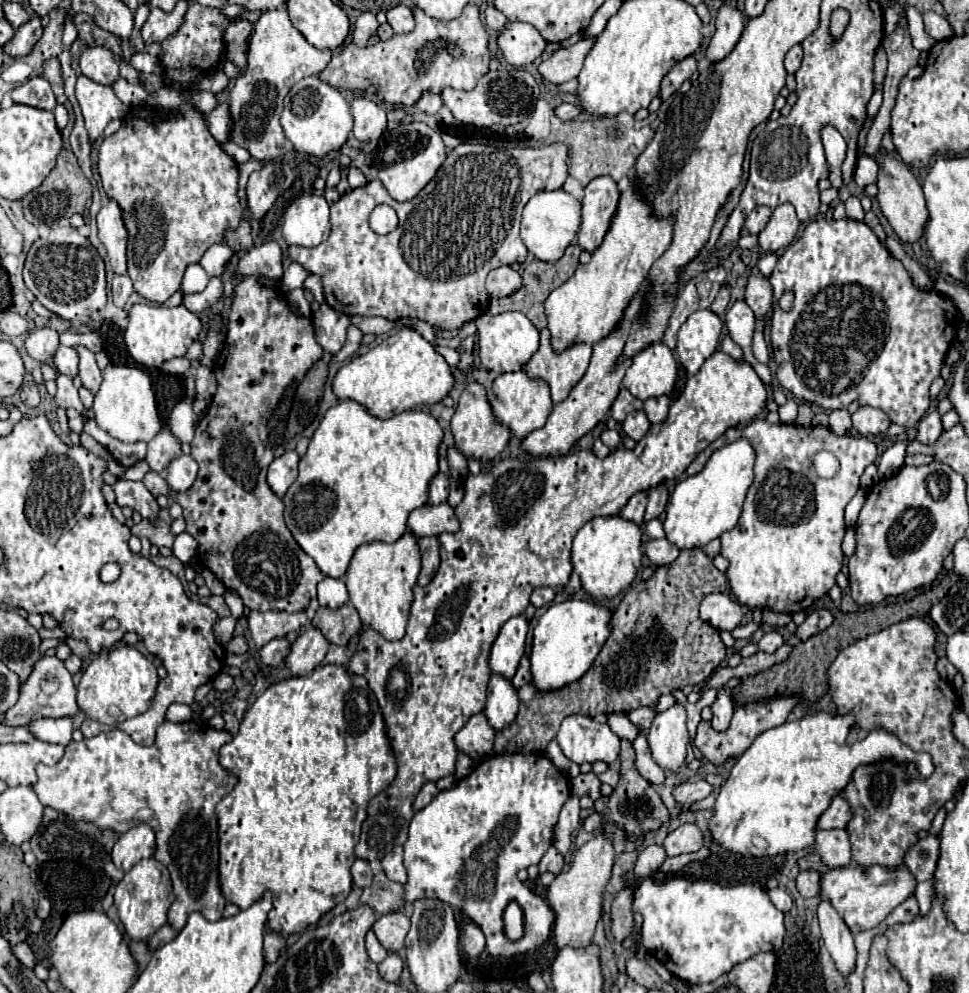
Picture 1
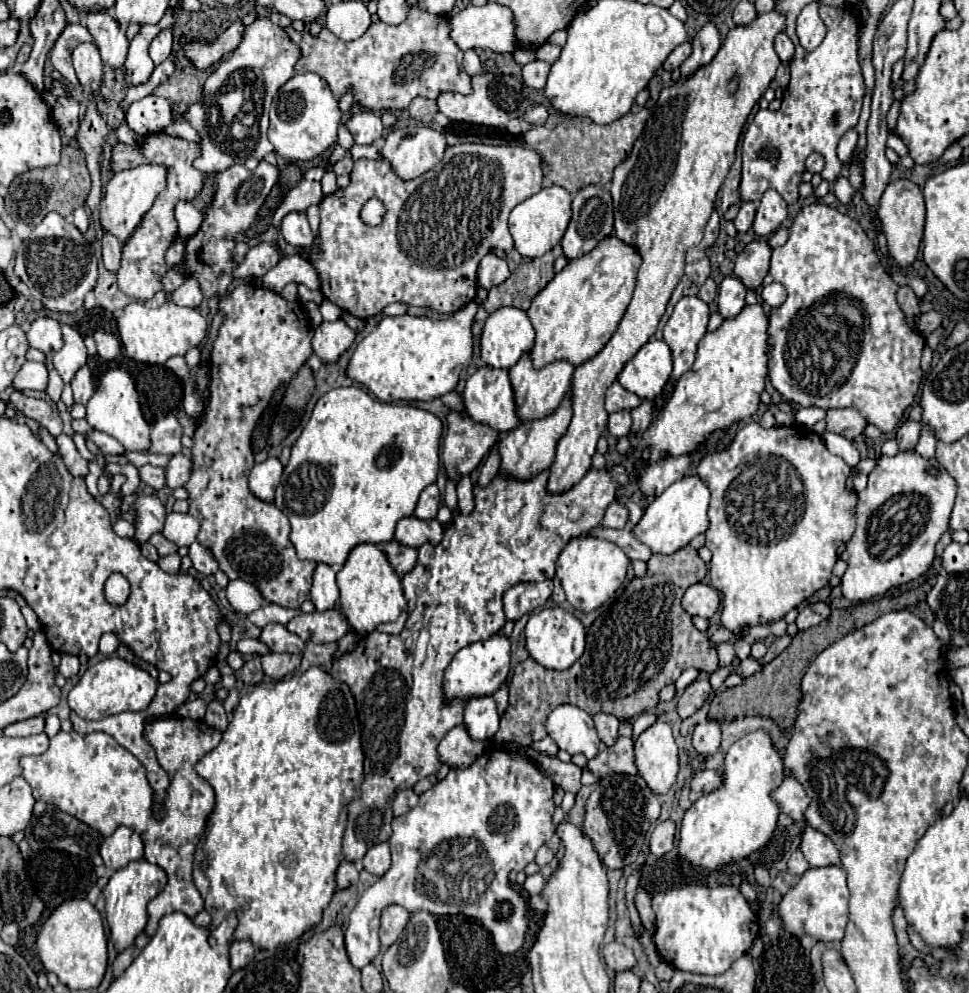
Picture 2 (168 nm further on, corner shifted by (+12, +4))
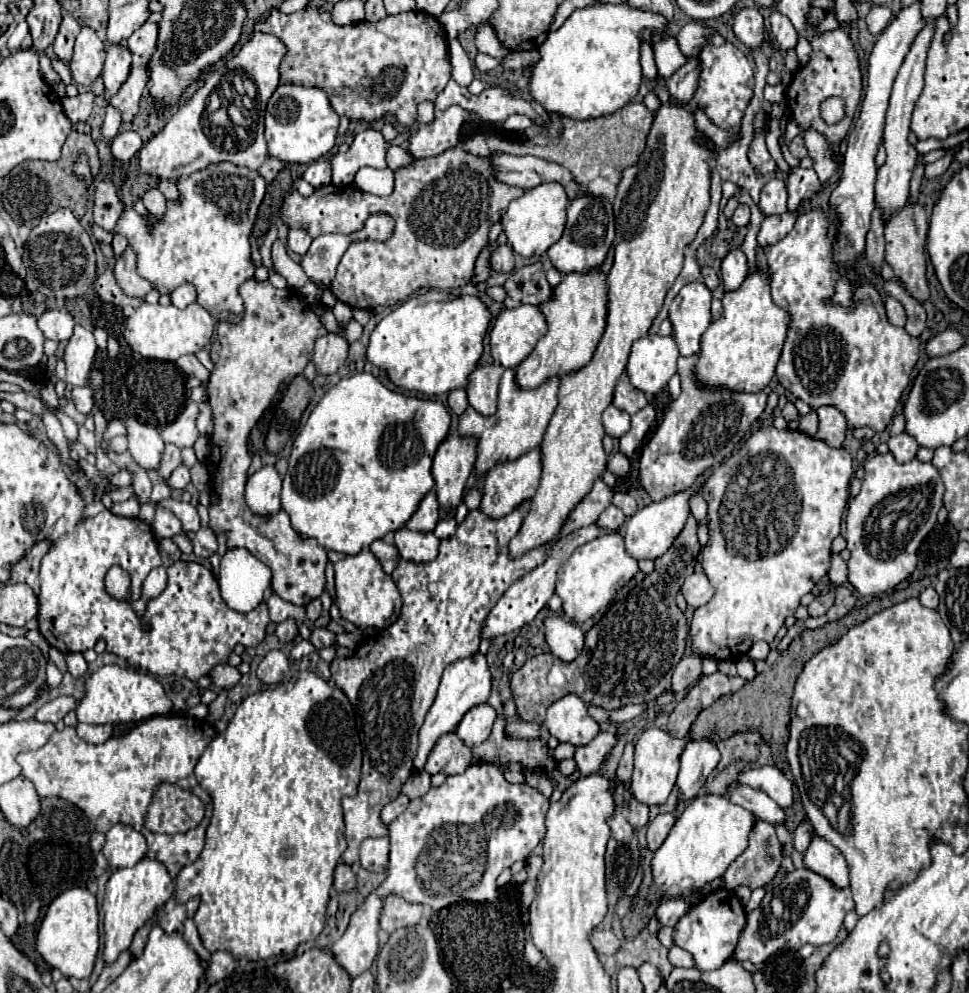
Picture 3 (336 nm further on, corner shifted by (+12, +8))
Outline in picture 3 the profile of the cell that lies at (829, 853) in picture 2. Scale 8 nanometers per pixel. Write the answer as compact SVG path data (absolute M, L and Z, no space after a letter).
M818 835L812 837L812 843L804 853L804 867L822 877L828 877L836 887L848 885L848 865L842 853Z

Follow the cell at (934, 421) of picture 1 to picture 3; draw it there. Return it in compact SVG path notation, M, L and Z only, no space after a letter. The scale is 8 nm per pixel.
M906 431L900 433L900 435L894 435L888 439L888 447L890 447L890 453L900 461L900 463L906 463L910 459L916 457L916 451L918 451L918 443L914 441L914 437L910 437Z

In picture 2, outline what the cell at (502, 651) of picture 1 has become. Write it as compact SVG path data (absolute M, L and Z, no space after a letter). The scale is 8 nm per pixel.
M492 635L488 641L480 641L480 643L460 649L444 673L446 705L450 705L454 699L468 701L474 697L484 697L484 695L496 693L498 687L506 681L508 671L510 671L510 641L508 641L508 637Z

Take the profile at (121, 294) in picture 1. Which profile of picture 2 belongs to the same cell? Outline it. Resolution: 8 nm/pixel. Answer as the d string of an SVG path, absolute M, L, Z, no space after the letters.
M104 233L104 237L102 237L102 259L104 259L106 269L110 269L114 273L118 271L118 265L120 265L120 247L122 247L122 243L112 233Z

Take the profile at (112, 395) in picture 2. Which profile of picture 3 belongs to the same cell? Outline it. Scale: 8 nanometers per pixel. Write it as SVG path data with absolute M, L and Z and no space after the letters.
M124 413L118 417L122 425L126 427L126 437L128 437L128 451L132 453L134 461L144 467L146 471L156 469L164 451L164 443L154 427L148 427L140 423L134 415Z

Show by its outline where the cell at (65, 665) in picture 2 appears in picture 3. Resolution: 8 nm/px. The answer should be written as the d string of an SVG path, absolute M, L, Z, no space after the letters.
M68 653L66 655L66 667L68 667L68 673L72 673L74 677L80 677L88 671L88 663L86 663L82 653Z

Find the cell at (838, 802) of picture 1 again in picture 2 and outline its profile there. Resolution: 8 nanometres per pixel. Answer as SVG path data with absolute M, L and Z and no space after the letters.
M788 775L782 781L782 785L778 785L770 795L782 813L790 815L794 821L804 821L804 811L810 799L806 797L806 791L792 775Z

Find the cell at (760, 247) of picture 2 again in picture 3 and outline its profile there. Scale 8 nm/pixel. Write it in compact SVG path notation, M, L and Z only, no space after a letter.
M784 213L784 215L774 215L774 217L764 217L760 231L758 231L758 245L766 249L766 245L776 245L790 229L794 227L796 213Z

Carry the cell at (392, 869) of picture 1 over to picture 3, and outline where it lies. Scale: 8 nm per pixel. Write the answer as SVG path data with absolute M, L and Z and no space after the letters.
M378 837L378 839L364 839L360 847L360 863L364 869L382 873L388 865L388 837Z

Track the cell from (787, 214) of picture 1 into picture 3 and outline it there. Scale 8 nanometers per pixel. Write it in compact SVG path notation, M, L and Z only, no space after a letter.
M776 177L770 179L762 187L762 193L760 193L760 203L758 203L760 213L764 217L786 213L786 199L788 199L788 191L786 191L784 181L780 181Z

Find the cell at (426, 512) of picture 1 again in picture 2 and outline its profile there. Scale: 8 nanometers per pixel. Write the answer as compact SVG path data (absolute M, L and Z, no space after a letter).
M414 515L412 517L406 517L402 521L398 521L398 527L396 527L396 541L406 545L406 547L422 547L424 543L432 543L432 545L438 545L442 541L442 525L436 521L436 519L430 519L430 521L422 521L422 519L416 519Z

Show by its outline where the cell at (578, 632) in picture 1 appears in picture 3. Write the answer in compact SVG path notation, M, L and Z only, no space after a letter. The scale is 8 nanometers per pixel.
M550 615L544 619L544 641L554 657L570 663L584 647L584 633L576 623L566 621L562 615Z

